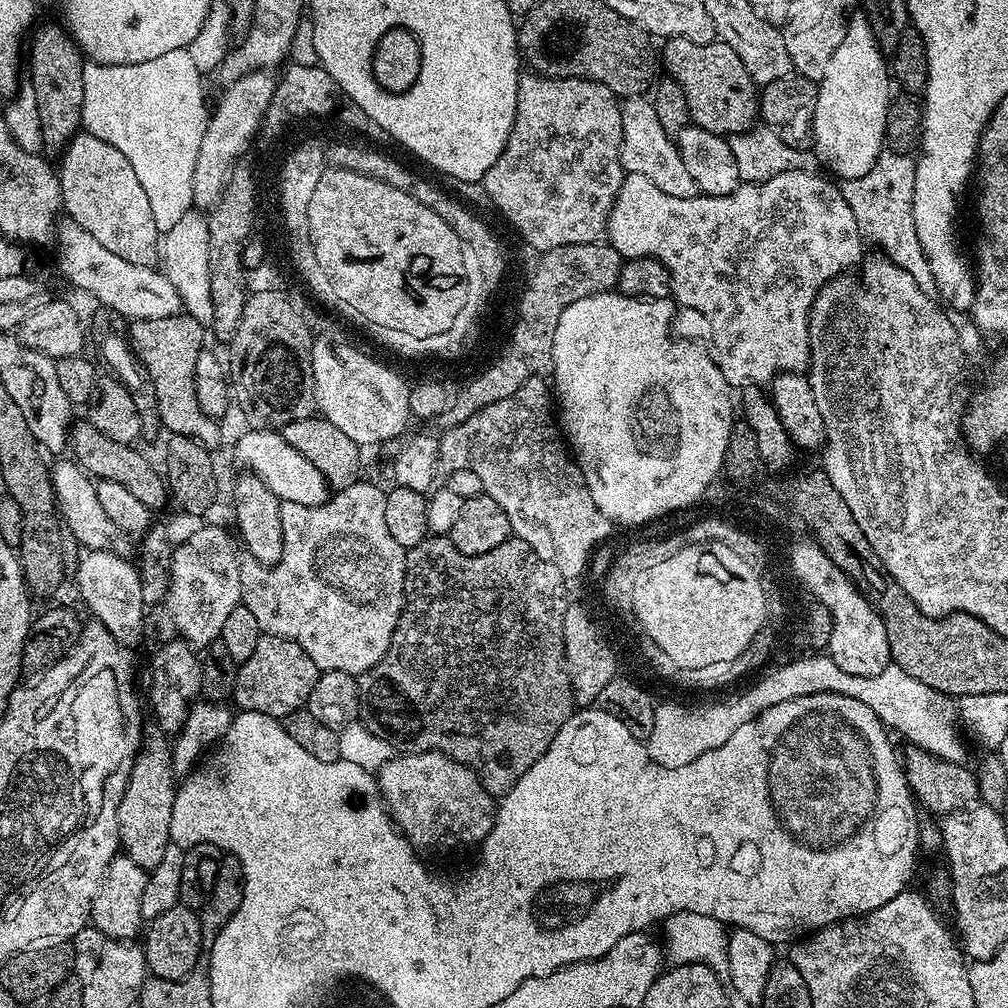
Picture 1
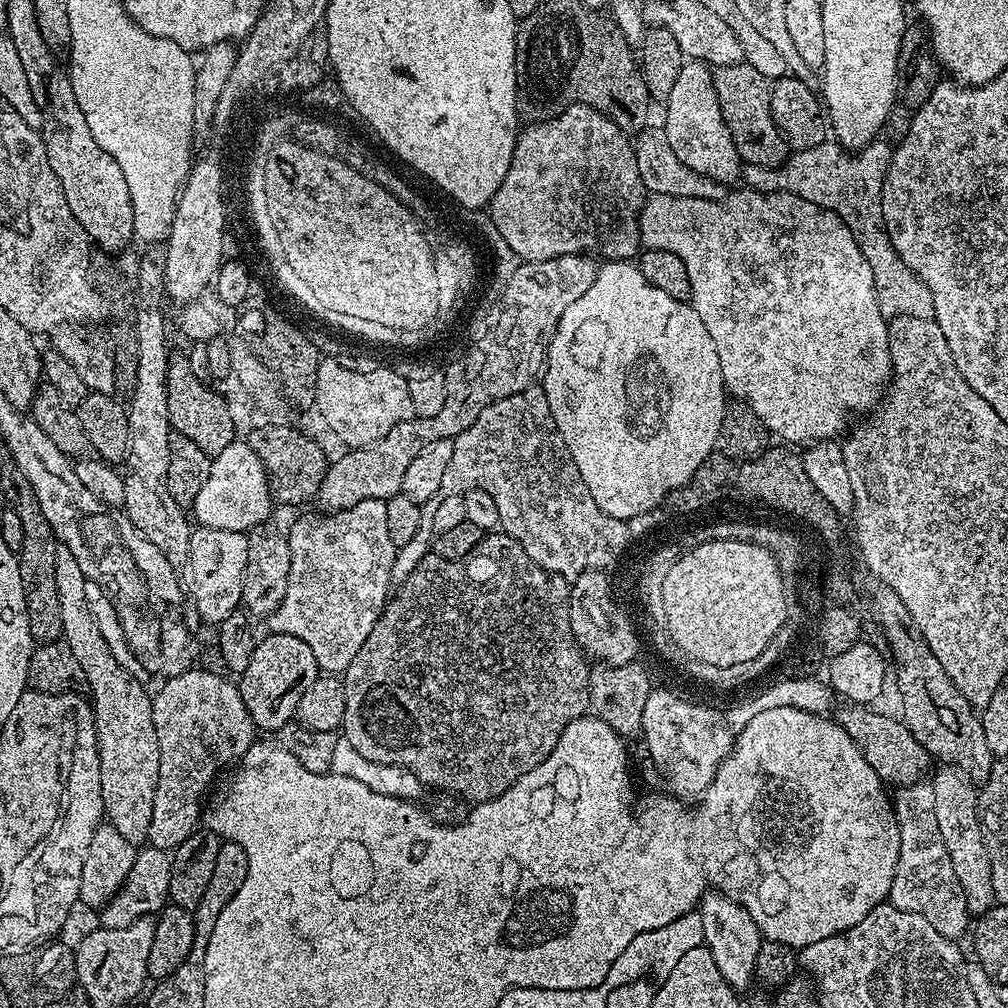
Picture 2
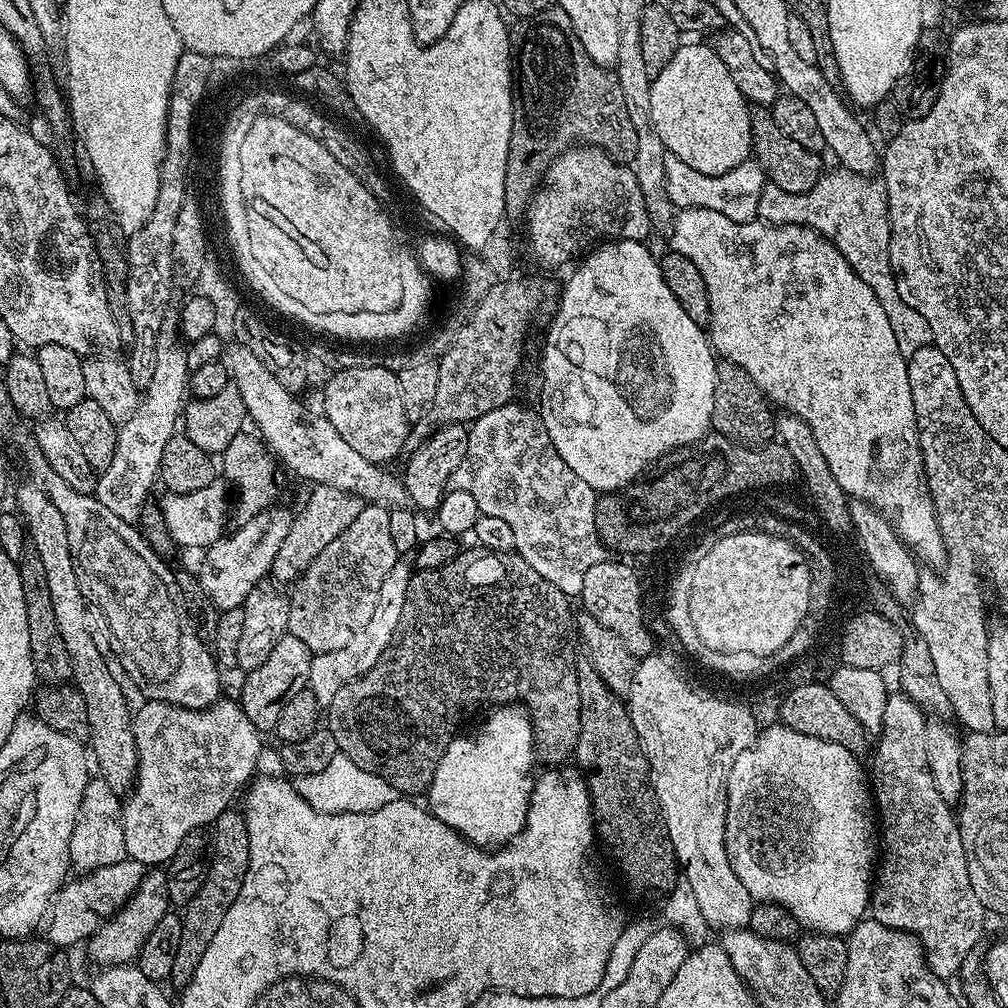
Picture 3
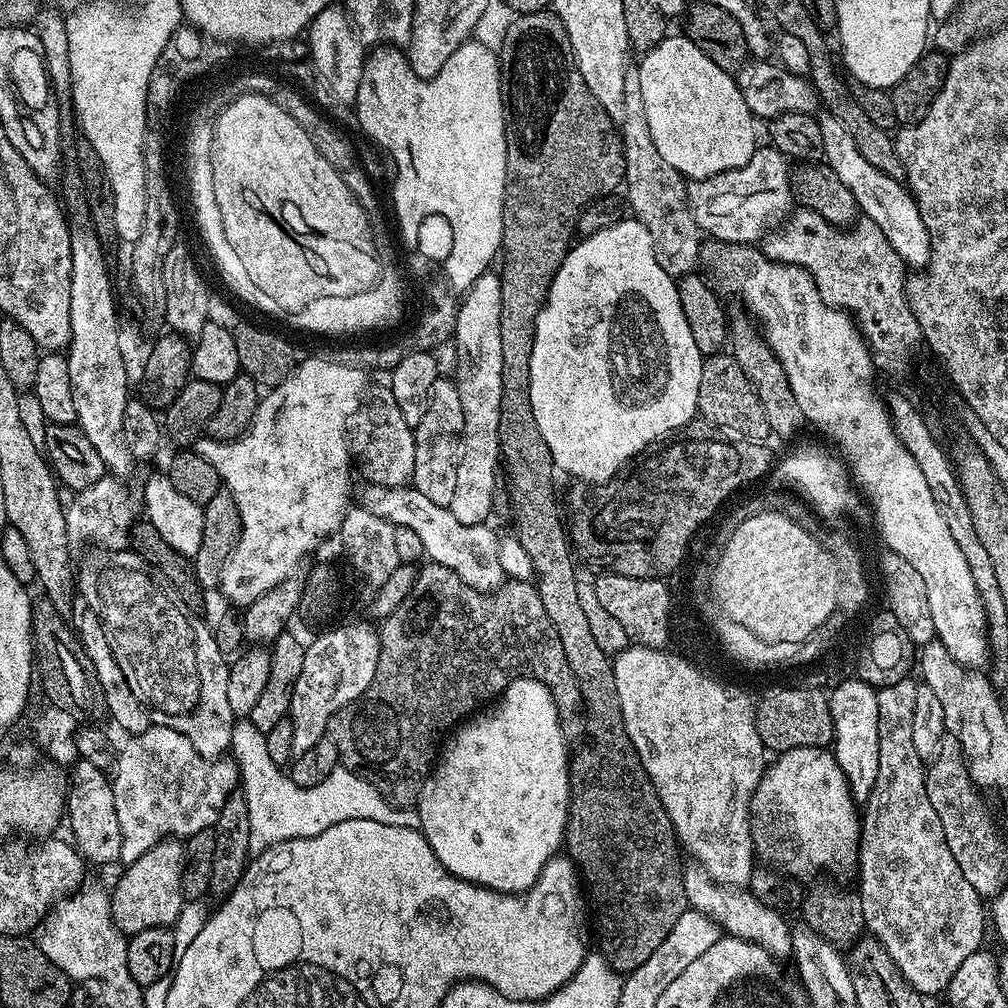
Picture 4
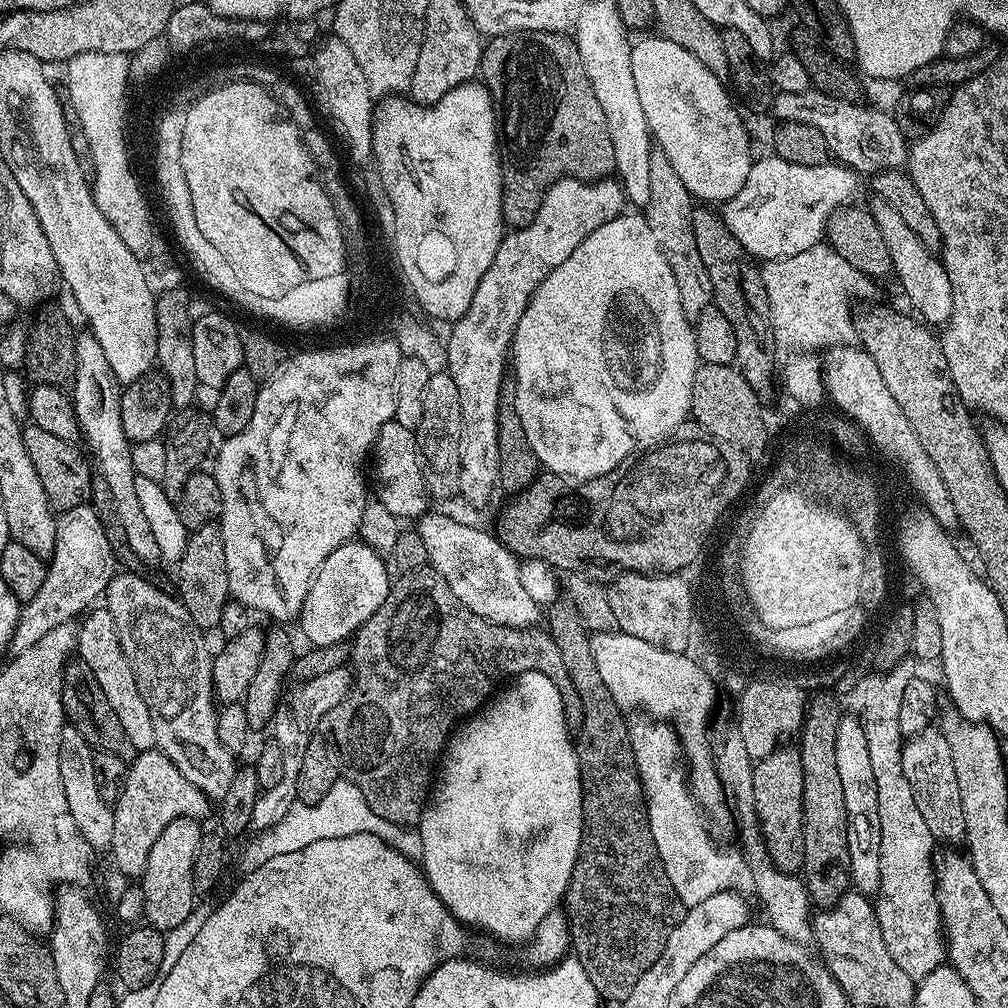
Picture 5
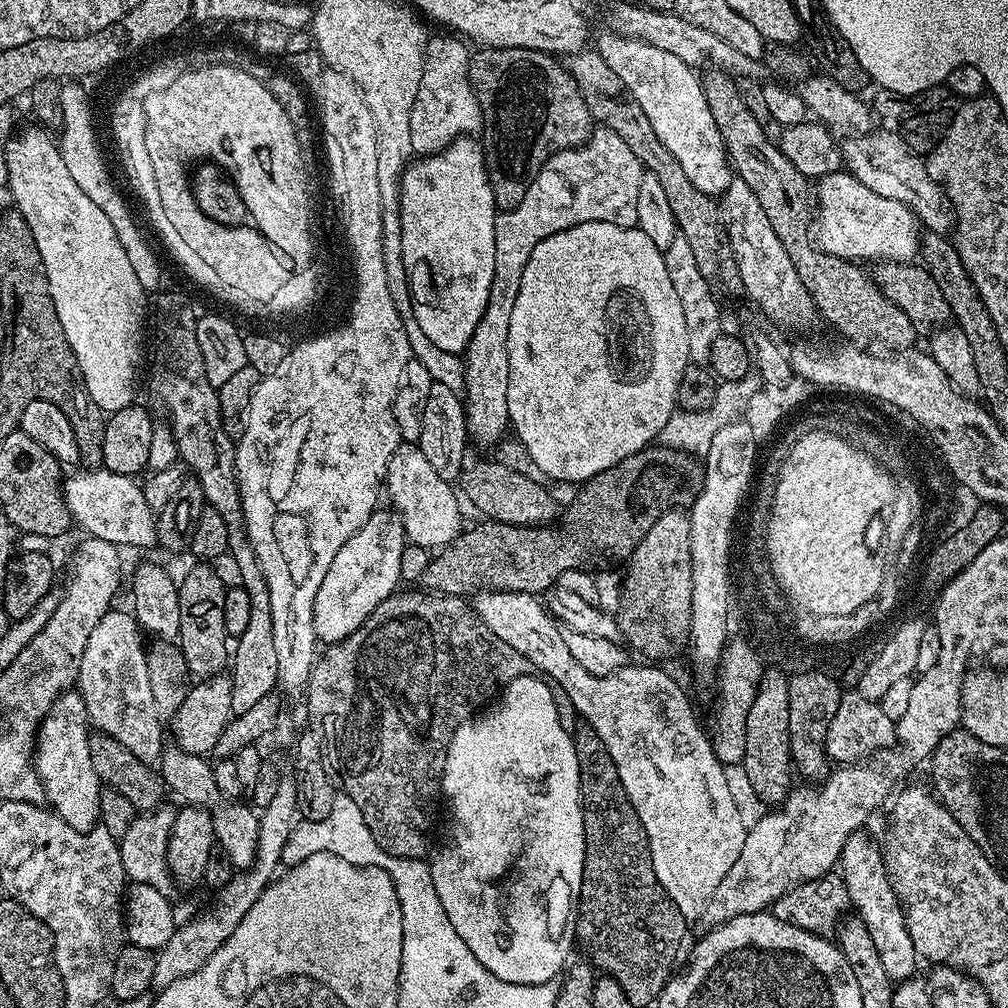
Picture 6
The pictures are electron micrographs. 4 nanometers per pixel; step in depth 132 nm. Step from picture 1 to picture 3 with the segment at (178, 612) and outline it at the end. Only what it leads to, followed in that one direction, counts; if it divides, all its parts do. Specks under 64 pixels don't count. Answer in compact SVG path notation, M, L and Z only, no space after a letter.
M267 508L250 518L250 522L239 525L233 536L225 535L208 547L203 553L204 561L198 567L198 583L216 609L241 607L250 590L258 587L271 573L274 554L278 554L278 546L282 546L292 518L293 513L284 508Z

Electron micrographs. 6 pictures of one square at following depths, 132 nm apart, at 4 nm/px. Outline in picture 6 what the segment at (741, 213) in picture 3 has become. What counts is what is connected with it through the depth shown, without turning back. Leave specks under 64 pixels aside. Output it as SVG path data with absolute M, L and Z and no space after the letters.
M847 170L831 172L828 176L819 177L814 188L814 200L820 203L820 240L818 246L826 254L837 256L853 262L891 262L906 264L917 259L920 251L922 225L909 208L902 202L894 202L894 198L882 198L882 194L874 194L867 186L862 186L858 178Z

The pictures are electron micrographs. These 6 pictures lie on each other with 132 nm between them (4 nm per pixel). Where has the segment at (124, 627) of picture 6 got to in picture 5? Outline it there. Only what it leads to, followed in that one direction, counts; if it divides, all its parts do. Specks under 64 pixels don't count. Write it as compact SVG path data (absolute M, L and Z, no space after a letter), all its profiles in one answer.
M93 607L79 621L76 652L79 663L83 664L92 675L98 690L106 694L106 702L110 702L110 710L118 714L118 722L122 722L122 730L126 730L126 738L130 738L137 753L155 749L154 721L150 718L150 710L138 690L134 670L130 670L130 662L126 662L126 654L122 654L122 642L118 642L118 630L114 626L114 618L110 618L107 607Z

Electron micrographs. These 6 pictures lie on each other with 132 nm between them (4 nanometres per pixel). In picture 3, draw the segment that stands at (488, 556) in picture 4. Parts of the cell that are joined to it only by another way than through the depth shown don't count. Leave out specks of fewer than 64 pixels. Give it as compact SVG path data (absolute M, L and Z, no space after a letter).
M236 346L233 349L233 352L228 357L226 356L227 363L230 365L231 383L235 384L238 392L242 394L242 400L248 411L247 419L251 423L252 420L256 423L257 429L255 428L255 431L259 433L264 443L274 453L275 459L283 467L285 464L294 475L301 476L304 480L312 480L313 485L329 484L338 490L359 496L361 500L368 504L380 504L383 508L389 510L409 507L408 491L399 475L394 476L390 472L384 472L388 470L385 470L379 464L362 458L362 454L358 454L358 450L353 450L342 438L342 434L338 434L338 430L334 430L334 426L330 426L327 416L317 414L313 420L307 420L304 417L303 406L296 401L299 399L293 392L286 390L286 386L282 386L282 382L278 382L278 378L274 378L274 374L270 374L270 370L258 358L258 354L254 354L251 348L243 346Z

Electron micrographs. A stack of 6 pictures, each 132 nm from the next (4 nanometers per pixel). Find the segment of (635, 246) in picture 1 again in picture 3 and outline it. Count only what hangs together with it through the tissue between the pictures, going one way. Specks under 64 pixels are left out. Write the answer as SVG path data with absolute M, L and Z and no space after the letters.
M681 208L673 215L670 225L672 231L671 251L682 254L698 266L698 274L702 274L702 282L706 282L708 301L710 302L710 318L706 325L708 339L712 342L712 351L722 360L734 362L734 366L742 366L760 391L768 397L775 407L784 408L793 416L802 418L806 426L814 432L814 438L818 440L818 450L822 450L834 479L838 486L852 500L862 502L876 508L884 517L892 522L900 539L908 546L917 557L920 556L928 564L945 563L944 539L938 530L938 518L936 507L932 501L932 495L928 493L928 480L924 477L924 463L922 462L922 450L918 442L918 426L914 414L914 394L910 394L910 374L908 373L908 357L898 350L898 338L894 338L894 329L890 327L890 318L886 318L886 310L882 310L882 302L858 278L858 274L846 262L846 258L832 245L831 240L815 232L813 228L804 228L801 224L765 224L763 220L746 220L734 222L726 218L726 214L718 214L718 210L702 210L701 208Z

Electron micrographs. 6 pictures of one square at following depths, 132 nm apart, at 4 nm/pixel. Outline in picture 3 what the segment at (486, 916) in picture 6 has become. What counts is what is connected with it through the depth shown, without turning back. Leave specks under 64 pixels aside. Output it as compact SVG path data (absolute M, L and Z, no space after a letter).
M506 704L489 711L484 725L469 736L457 734L452 737L434 770L434 778L426 793L427 807L446 826L460 833L465 840L477 846L503 846L516 839L524 829L528 817L528 803L532 797L532 763L538 760L532 718L523 707Z

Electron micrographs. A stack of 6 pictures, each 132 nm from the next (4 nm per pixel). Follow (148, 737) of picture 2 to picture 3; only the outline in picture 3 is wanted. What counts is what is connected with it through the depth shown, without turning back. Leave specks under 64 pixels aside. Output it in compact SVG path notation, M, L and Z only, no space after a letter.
M27 483L20 484L17 488L15 485L14 504L16 500L15 507L23 519L31 547L38 554L38 558L42 558L46 582L50 586L50 599L54 601L54 619L58 622L58 634L62 634L62 642L66 642L66 650L72 659L74 687L86 698L86 718L90 722L88 740L95 767L96 764L100 767L99 775L111 788L131 789L136 782L139 766L135 734L132 732L133 709L129 708L122 694L122 686L118 686L114 674L110 674L106 658L98 654L98 645L94 643L88 613L90 604L78 582L76 563L70 554L70 538L66 538L66 521L63 520L62 514L58 514L58 506L50 502L50 498L41 490L39 484Z

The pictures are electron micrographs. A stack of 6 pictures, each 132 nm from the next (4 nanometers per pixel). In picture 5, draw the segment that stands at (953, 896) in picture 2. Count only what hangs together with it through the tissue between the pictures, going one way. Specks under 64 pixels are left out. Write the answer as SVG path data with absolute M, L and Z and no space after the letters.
M905 658L895 667L887 670L875 670L864 676L852 688L848 700L852 703L851 711L860 717L866 730L866 744L870 746L870 766L874 766L874 786L878 790L878 822L880 823L880 857L882 858L882 876L880 890L874 897L874 907L878 926L882 930L882 938L886 942L886 950L890 950L890 958L910 974L910 978L919 982L930 970L941 967L946 960L946 937L940 918L940 903L936 897L936 873L934 864L928 861L932 852L934 834L930 826L926 826L926 818L918 810L918 802L914 802L914 794L910 790L910 782L906 782L906 774L902 772L902 733L900 731L898 713L902 710L902 693L912 680L917 679L917 661Z

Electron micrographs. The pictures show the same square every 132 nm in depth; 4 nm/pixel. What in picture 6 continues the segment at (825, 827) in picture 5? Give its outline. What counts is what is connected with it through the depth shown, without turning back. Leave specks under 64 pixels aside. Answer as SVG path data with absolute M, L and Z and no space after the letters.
M800 676L792 684L792 707L790 707L790 750L795 767L804 776L809 776L809 781L816 782L828 775L830 771L830 759L825 748L827 742L827 730L834 719L834 714L838 711L840 697L842 695L842 686L840 680L832 677L827 679L824 676Z

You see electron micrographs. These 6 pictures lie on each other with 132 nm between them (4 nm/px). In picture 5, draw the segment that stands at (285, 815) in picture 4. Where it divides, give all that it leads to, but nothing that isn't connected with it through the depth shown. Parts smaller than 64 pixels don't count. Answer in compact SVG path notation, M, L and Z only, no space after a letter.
M343 778L336 780L334 786L317 804L293 803L291 810L284 818L274 826L257 831L256 837L244 848L240 856L241 873L247 874L258 870L270 858L278 854L294 854L294 850L302 850L302 846L310 846L310 842L318 842L322 838L346 838L350 834L362 834L372 832L378 838L382 838L393 848L409 858L419 858L422 854L422 838L415 827L400 828L397 824L386 822L386 818L378 818L374 810L370 810L370 802L354 786L354 782Z

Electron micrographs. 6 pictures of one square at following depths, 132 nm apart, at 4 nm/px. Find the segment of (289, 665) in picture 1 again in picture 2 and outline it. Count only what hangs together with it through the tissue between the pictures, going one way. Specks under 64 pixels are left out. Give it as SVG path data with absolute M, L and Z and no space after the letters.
M272 632L265 640L264 637L257 639L254 655L250 657L246 670L238 676L242 701L255 727L275 730L283 724L293 723L298 702L302 702L302 694L306 694L310 682L314 682L319 675L321 670L314 658L314 650L310 650L302 638L294 638L294 634Z

